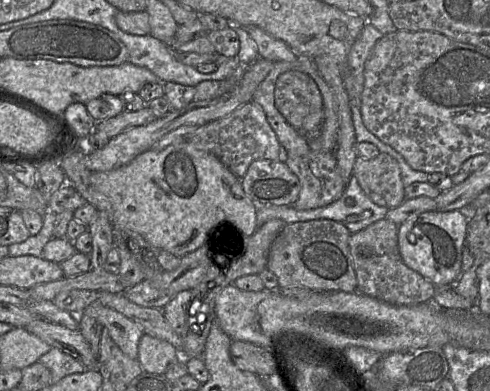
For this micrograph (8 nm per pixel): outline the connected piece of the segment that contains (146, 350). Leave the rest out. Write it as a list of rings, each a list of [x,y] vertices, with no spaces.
[[[144,334],[138,346],[138,360],[143,371],[164,374],[169,364],[182,359],[182,355],[171,343]]]

